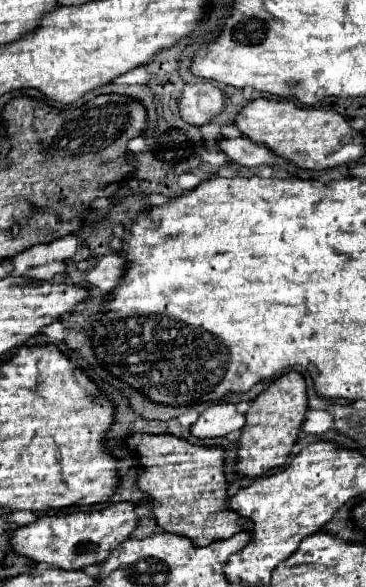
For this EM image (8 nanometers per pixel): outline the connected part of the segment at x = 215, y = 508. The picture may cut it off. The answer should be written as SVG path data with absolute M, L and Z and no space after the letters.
M131 434L125 440L129 450L135 450L139 472L137 472L137 488L151 500L153 518L159 528L165 532L173 532L177 536L187 536L195 546L209 546L215 540L227 540L237 532L247 532L251 528L251 520L239 516L233 510L227 510L227 482L223 474L223 450L189 444L171 434Z

